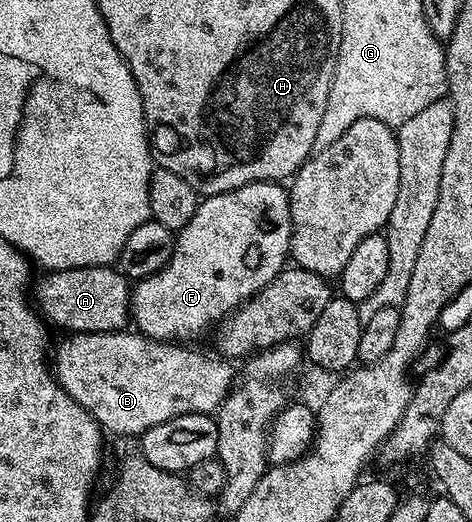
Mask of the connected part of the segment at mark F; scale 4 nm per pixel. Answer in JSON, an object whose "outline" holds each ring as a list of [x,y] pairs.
{"outline":[[[254,182],[224,194],[204,197],[197,212],[193,212],[193,220],[175,234],[173,256],[165,268],[134,283],[130,316],[133,326],[135,322],[134,329],[144,338],[155,338],[158,342],[201,337],[203,330],[210,331],[284,270],[291,252],[291,229],[288,191],[280,183]]]}

